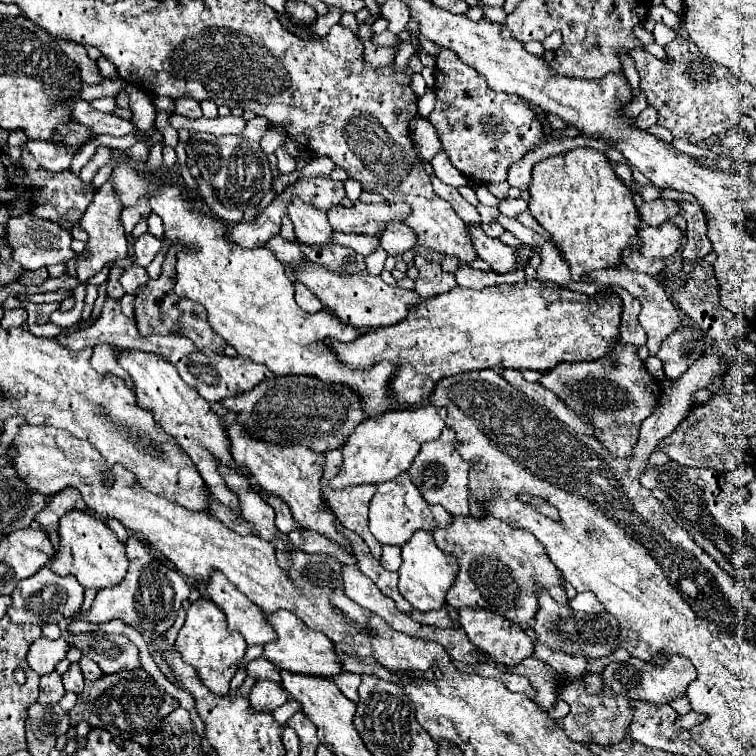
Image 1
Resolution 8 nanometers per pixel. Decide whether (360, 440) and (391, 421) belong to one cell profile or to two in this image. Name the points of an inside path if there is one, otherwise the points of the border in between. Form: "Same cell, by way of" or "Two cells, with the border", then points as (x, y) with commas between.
Same cell, by way of (378, 433)

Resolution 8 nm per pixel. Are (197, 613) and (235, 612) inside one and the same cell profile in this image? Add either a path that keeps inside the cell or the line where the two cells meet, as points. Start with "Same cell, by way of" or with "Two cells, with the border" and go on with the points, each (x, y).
Two cells, with the border (206, 595), (226, 613), (229, 629), (236, 629), (238, 632), (241, 632), (247, 646)

